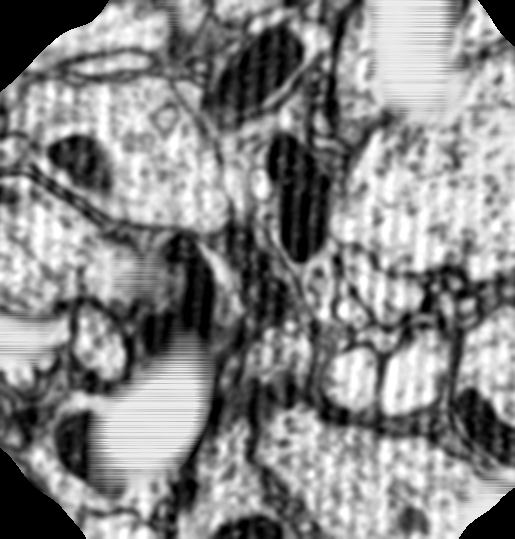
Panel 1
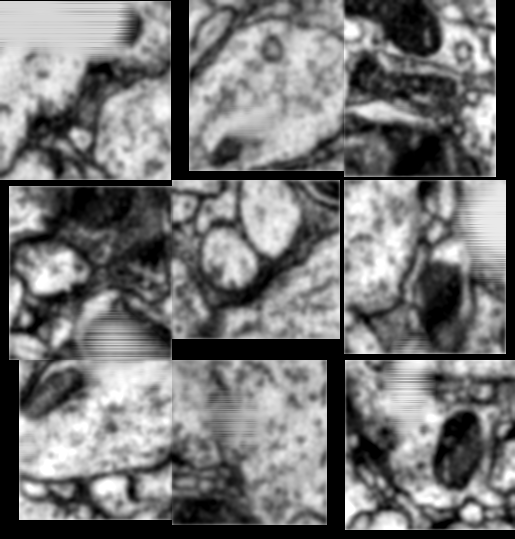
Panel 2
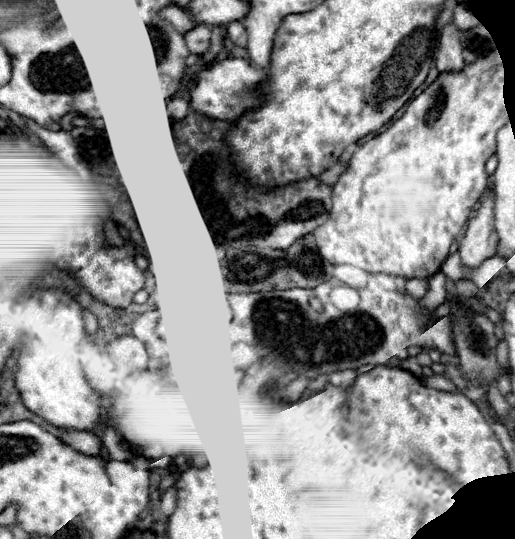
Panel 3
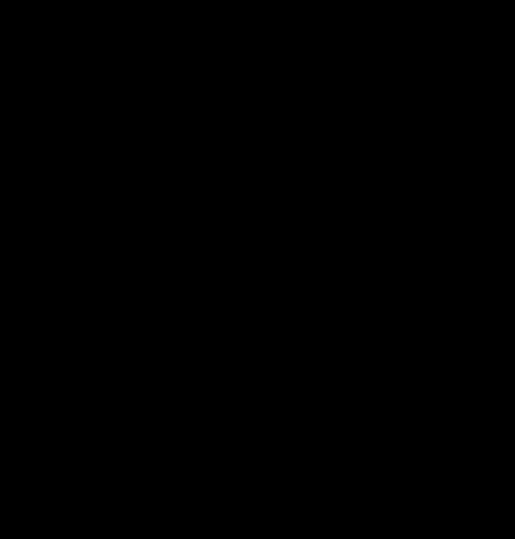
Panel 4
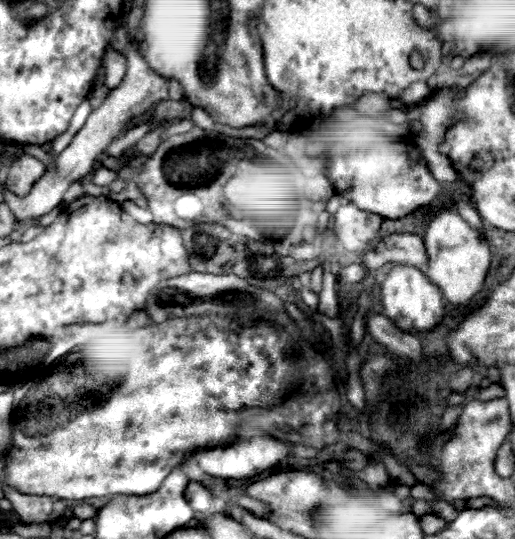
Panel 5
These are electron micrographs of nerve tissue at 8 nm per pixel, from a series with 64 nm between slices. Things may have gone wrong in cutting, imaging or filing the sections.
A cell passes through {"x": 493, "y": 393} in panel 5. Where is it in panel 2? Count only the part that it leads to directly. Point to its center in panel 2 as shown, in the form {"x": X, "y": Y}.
{"x": 481, "y": 391}

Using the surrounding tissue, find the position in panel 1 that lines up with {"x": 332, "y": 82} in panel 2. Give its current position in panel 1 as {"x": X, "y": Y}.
{"x": 181, "y": 185}

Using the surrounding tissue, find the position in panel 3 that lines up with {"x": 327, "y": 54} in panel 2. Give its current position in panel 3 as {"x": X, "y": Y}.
{"x": 372, "y": 250}

